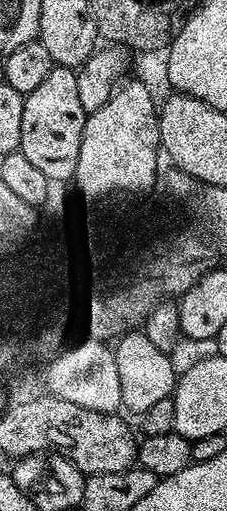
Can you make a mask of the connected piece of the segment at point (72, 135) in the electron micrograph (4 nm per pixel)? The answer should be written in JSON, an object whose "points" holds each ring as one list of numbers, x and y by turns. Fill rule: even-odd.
{"points":[[65,65,53,68,51,75,25,94,23,103,23,135,19,152,27,155,28,161,43,171,50,182,65,181,74,176,79,163,79,143,83,143,83,127,87,114,79,103,79,79,77,69]]}

